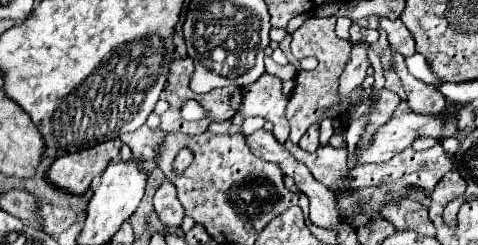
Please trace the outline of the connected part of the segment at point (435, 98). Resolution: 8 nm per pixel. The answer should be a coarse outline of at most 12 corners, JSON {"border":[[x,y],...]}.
{"border":[[393,52],[407,104],[419,114],[445,110],[445,96],[409,74],[405,56]]}

